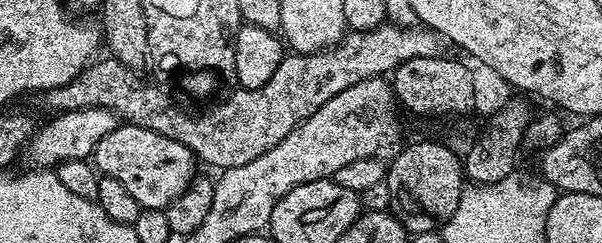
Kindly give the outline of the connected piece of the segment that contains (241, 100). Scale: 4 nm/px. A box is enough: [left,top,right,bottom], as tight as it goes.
[37,23,444,171]

